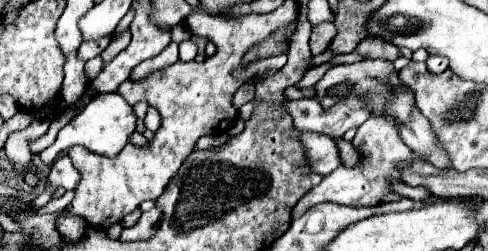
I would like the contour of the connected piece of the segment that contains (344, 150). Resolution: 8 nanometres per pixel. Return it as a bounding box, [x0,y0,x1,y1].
[336,138,359,166]

